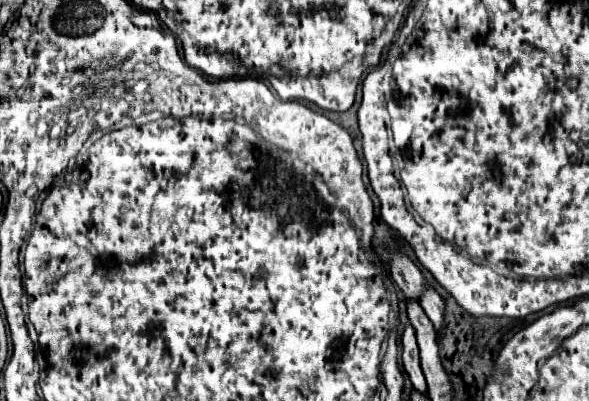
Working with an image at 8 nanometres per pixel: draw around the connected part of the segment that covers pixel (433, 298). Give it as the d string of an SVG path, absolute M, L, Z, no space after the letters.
M428 287L424 297L420 299L420 305L422 305L424 313L428 315L428 319L432 321L434 329L440 333L440 329L444 327L444 301L442 301L442 297L434 289Z

